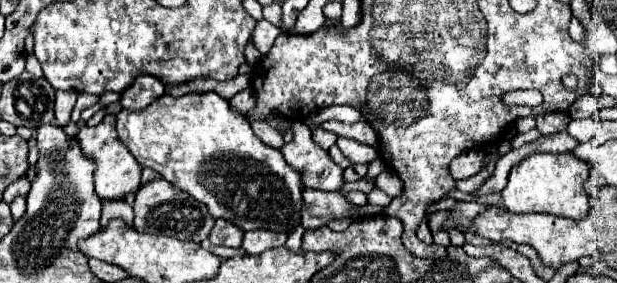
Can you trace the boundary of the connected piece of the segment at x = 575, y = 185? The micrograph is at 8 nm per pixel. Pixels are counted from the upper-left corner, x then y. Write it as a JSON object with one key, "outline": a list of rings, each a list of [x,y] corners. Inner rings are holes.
{"outline":[[[537,152],[527,158],[523,158],[519,164],[515,164],[509,172],[509,182],[505,190],[501,192],[503,206],[509,212],[521,214],[521,212],[545,212],[553,216],[563,216],[571,220],[581,220],[585,214],[589,214],[589,194],[585,190],[585,182],[589,180],[591,166],[577,158],[573,152],[565,154],[549,154],[549,152]]]}

